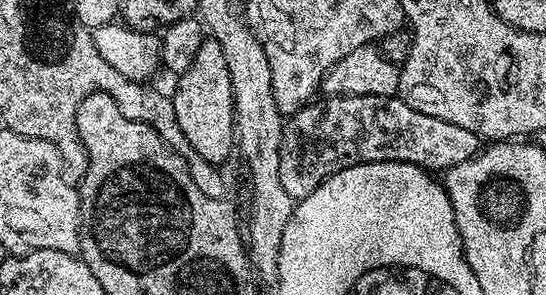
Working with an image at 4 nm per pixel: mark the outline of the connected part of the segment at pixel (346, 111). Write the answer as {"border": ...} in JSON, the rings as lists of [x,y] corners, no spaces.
{"border":[[[334,94],[332,96],[321,96],[304,106],[302,110],[297,110],[288,115],[284,123],[285,131],[281,137],[281,152],[279,154],[279,181],[283,183],[283,188],[287,196],[295,200],[300,200],[311,196],[319,184],[326,182],[331,176],[335,176],[341,170],[346,170],[359,164],[371,164],[372,162],[402,162],[403,164],[415,164],[430,172],[444,172],[471,160],[483,148],[483,140],[475,132],[467,132],[467,128],[459,128],[459,124],[447,124],[447,120],[438,120],[436,116],[427,116],[427,112],[415,112],[411,104],[407,104],[400,96],[355,96],[354,94]]]}

